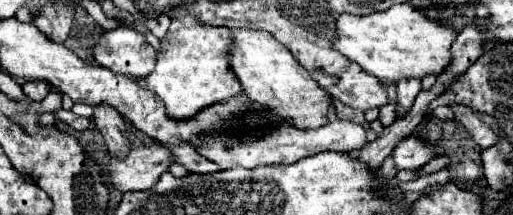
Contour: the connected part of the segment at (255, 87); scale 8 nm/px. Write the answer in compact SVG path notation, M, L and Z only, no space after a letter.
M242 27L230 29L230 35L232 35L232 43L228 49L228 63L232 73L240 81L242 91L252 101L260 105L270 105L270 109L278 109L278 113L282 113L282 117L290 117L290 123L298 129L314 129L328 123L328 107L330 107L328 93L308 75L308 71L292 57L292 53L274 39L274 35L270 35L268 31L242 29Z

